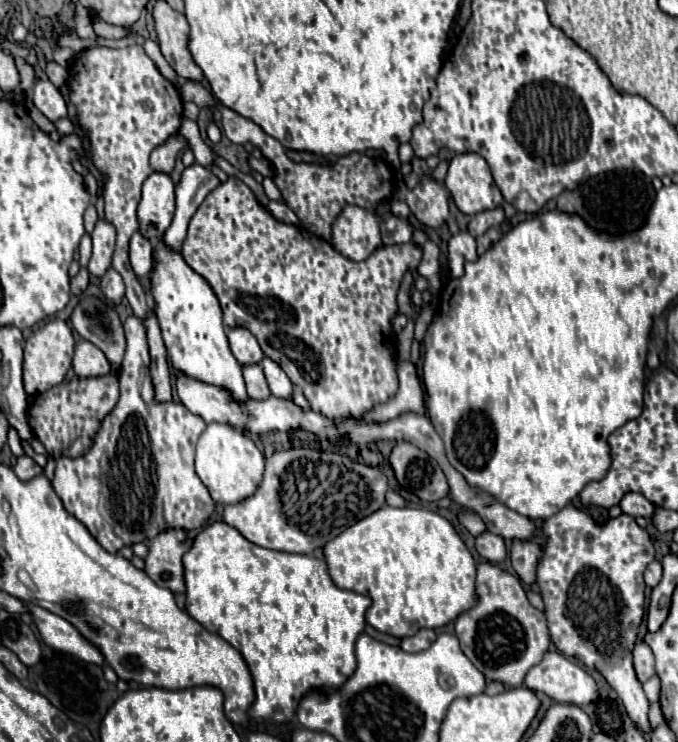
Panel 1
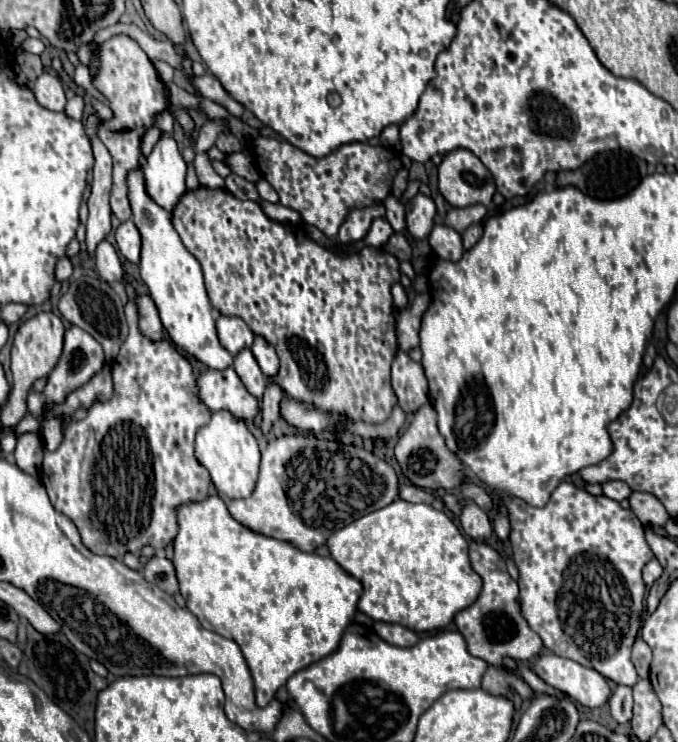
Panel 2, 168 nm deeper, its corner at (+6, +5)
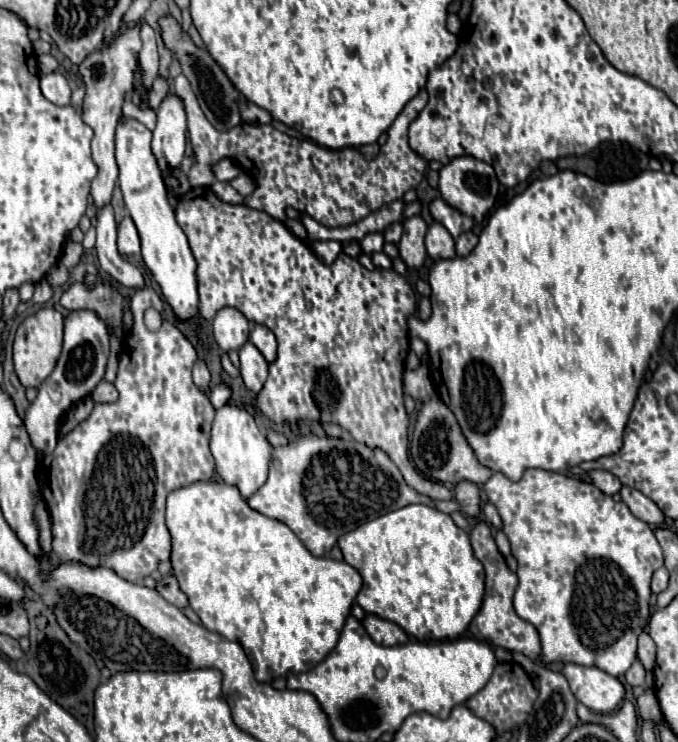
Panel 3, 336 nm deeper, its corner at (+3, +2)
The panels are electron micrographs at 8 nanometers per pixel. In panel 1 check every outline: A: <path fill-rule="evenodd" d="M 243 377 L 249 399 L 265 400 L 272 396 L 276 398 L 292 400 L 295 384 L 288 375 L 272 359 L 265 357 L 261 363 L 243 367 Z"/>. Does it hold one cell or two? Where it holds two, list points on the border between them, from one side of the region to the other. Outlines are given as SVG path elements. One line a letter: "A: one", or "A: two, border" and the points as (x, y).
A: two, border (261, 363), (260, 365), (271, 394)

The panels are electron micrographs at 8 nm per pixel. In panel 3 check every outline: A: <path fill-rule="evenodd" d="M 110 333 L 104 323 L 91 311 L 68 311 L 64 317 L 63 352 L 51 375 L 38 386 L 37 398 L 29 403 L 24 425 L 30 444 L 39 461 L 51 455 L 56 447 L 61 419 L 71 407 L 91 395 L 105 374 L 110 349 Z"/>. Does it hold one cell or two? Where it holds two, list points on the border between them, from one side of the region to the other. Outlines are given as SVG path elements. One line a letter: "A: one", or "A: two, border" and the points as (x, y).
A: one

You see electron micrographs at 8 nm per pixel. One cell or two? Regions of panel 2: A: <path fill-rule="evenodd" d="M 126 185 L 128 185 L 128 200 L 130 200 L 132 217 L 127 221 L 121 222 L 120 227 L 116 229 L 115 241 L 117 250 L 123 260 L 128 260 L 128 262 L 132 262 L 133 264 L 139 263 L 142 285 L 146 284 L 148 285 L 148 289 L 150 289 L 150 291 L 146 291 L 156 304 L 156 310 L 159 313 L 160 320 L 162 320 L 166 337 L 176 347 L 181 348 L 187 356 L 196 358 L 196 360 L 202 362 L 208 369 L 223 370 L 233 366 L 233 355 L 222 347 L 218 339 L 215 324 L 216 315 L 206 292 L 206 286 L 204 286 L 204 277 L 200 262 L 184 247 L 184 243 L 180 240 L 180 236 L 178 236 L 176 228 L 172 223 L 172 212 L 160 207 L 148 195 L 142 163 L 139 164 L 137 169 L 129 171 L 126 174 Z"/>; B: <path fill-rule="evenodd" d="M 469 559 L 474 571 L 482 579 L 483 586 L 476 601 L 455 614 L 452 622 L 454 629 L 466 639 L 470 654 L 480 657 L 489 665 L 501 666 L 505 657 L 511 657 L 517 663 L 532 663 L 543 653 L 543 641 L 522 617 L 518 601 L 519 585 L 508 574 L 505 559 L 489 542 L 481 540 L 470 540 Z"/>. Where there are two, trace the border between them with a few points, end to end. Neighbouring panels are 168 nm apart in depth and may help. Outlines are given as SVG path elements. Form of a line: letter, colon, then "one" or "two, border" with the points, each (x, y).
A: two, border (131, 217), (131, 221), (137, 229), (140, 238), (139, 262)
B: one

